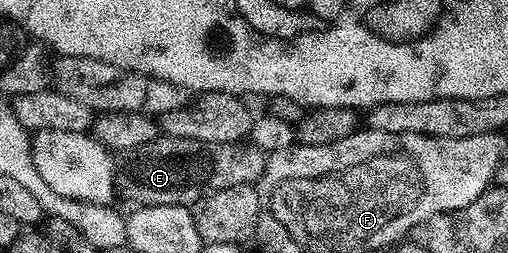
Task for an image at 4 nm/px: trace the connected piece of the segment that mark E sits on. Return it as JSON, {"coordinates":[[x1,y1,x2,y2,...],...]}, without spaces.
{"coordinates":[[162,135,121,156,114,172,117,194,131,199,131,204,144,207,156,205,192,205,209,191,228,189,228,185,257,184,264,173,267,152,253,143,209,143]]}

